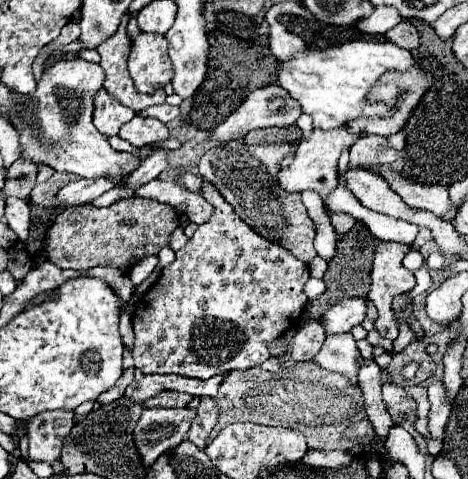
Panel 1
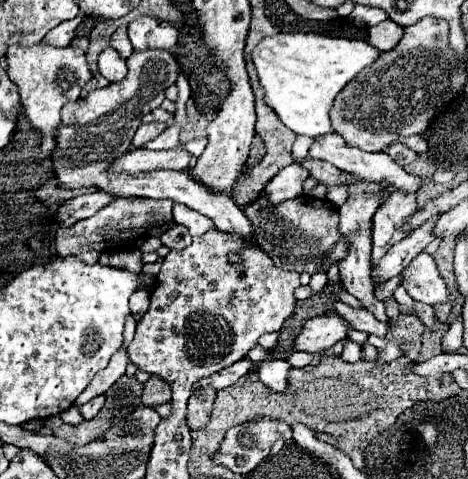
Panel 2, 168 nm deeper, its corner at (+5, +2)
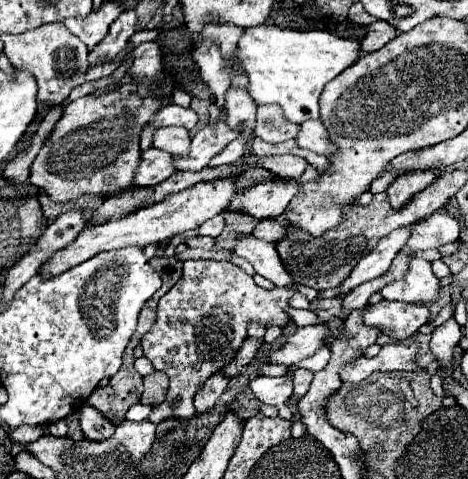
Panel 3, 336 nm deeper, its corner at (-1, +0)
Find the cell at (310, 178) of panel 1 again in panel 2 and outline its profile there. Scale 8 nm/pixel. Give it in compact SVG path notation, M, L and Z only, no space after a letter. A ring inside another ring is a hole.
M298 162L282 168L266 186L264 194L270 204L280 204L284 200L292 200L302 196L302 184L308 178L308 170Z

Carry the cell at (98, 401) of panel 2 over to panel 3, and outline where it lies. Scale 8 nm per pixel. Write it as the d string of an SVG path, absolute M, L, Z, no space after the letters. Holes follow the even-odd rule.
M84 404L80 408L80 426L88 440L104 440L114 434L112 424L90 404Z

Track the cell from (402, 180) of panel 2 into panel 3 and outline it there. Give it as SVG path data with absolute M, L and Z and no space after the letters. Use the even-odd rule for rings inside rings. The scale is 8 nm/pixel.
M304 122L304 126L300 126L300 134L298 134L296 142L300 148L312 150L326 158L332 158L334 154L338 154L338 148L336 148L336 144L330 142L328 132L322 122Z

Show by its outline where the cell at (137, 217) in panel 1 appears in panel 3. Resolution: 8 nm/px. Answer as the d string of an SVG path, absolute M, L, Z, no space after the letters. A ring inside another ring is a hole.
M142 188L142 190L130 190L126 194L118 194L118 196L110 196L104 200L104 204L94 210L94 222L90 222L92 226L110 222L110 220L120 220L130 216L132 212L140 210L142 204L146 204L152 198L154 190L152 188Z

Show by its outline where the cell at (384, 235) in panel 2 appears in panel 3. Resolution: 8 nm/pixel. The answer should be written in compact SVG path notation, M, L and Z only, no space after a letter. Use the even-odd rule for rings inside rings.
M422 170L418 174L406 174L406 178L398 178L398 182L392 182L386 190L390 206L396 210L404 208L418 192L428 188L434 182L434 178L436 178L434 170L430 170L430 172Z

